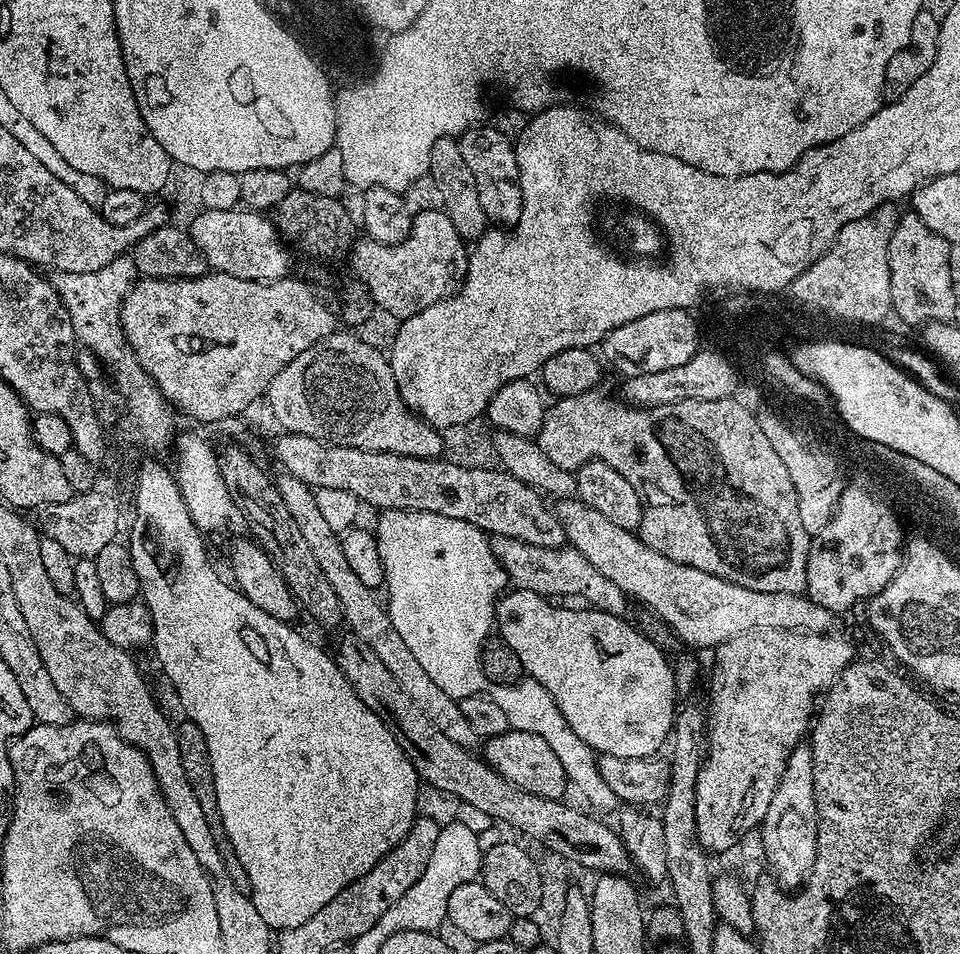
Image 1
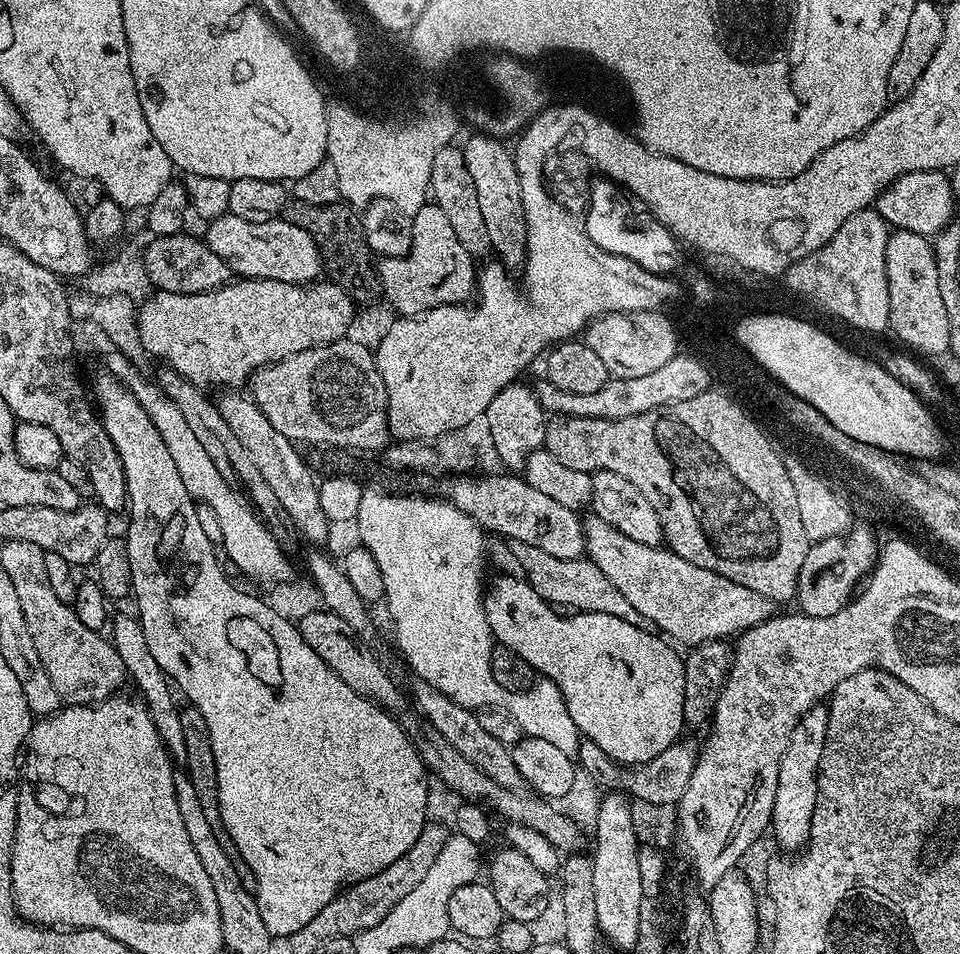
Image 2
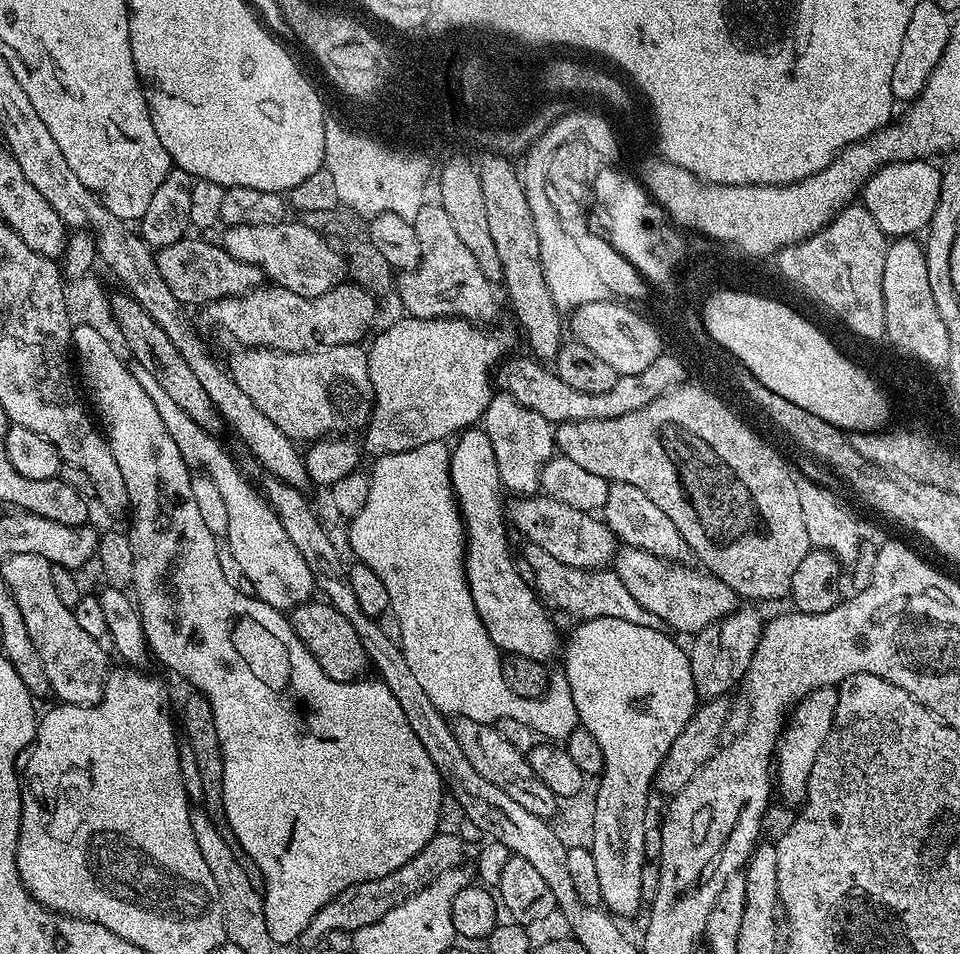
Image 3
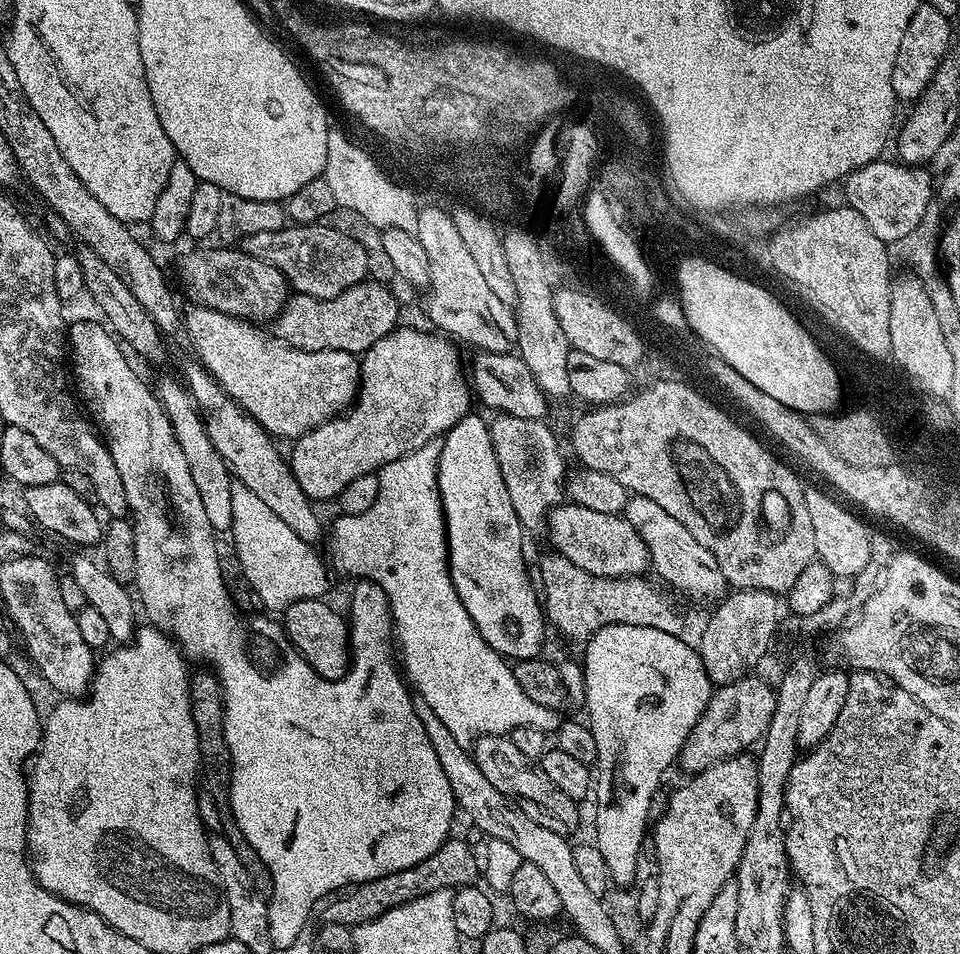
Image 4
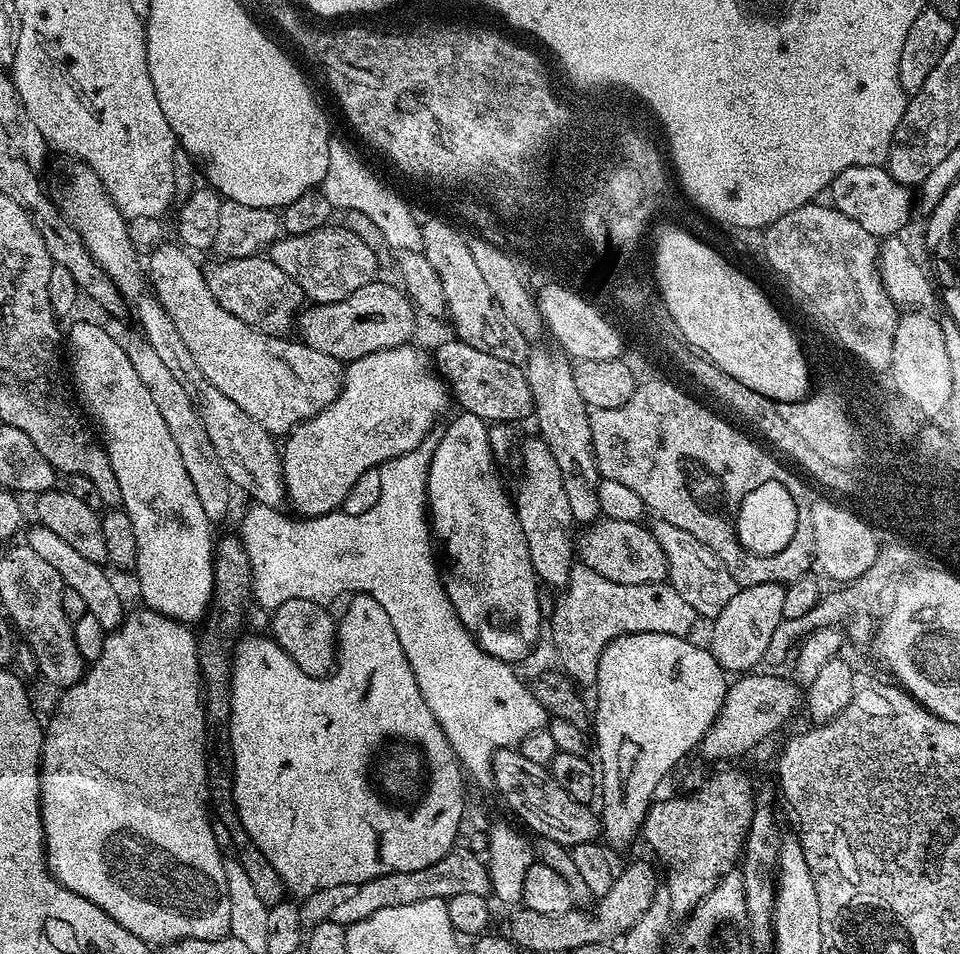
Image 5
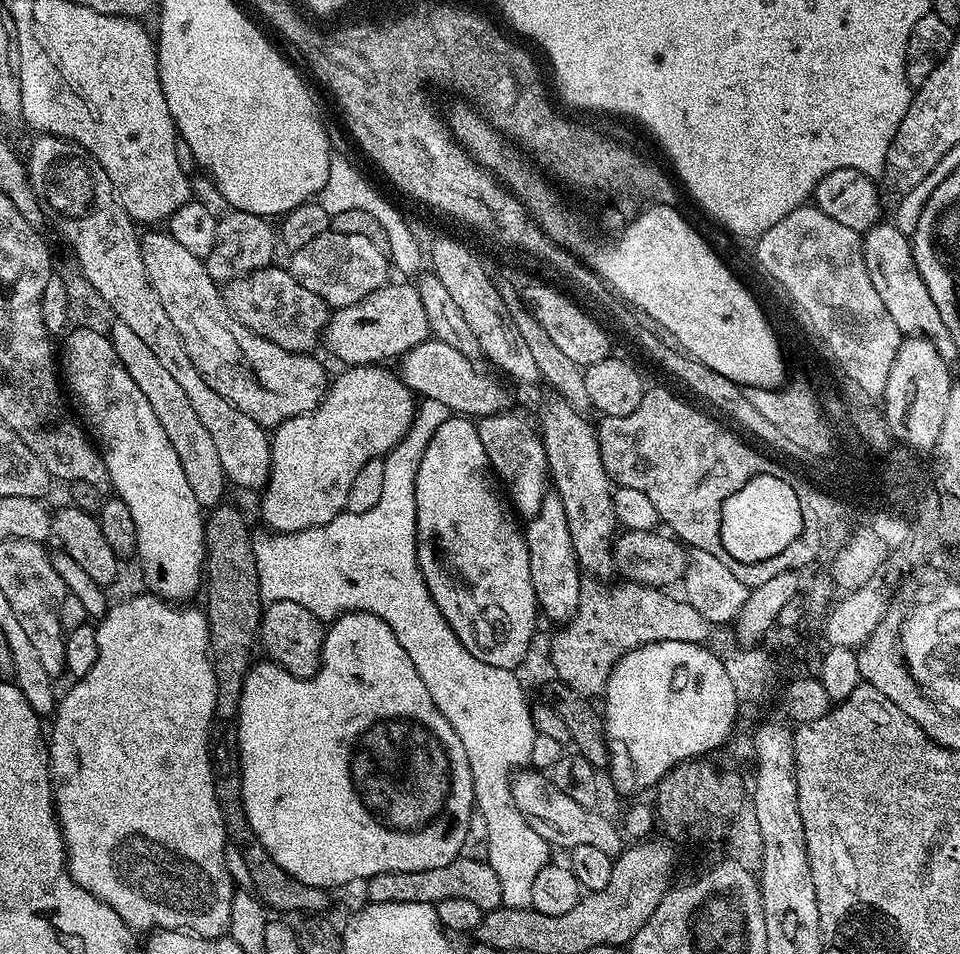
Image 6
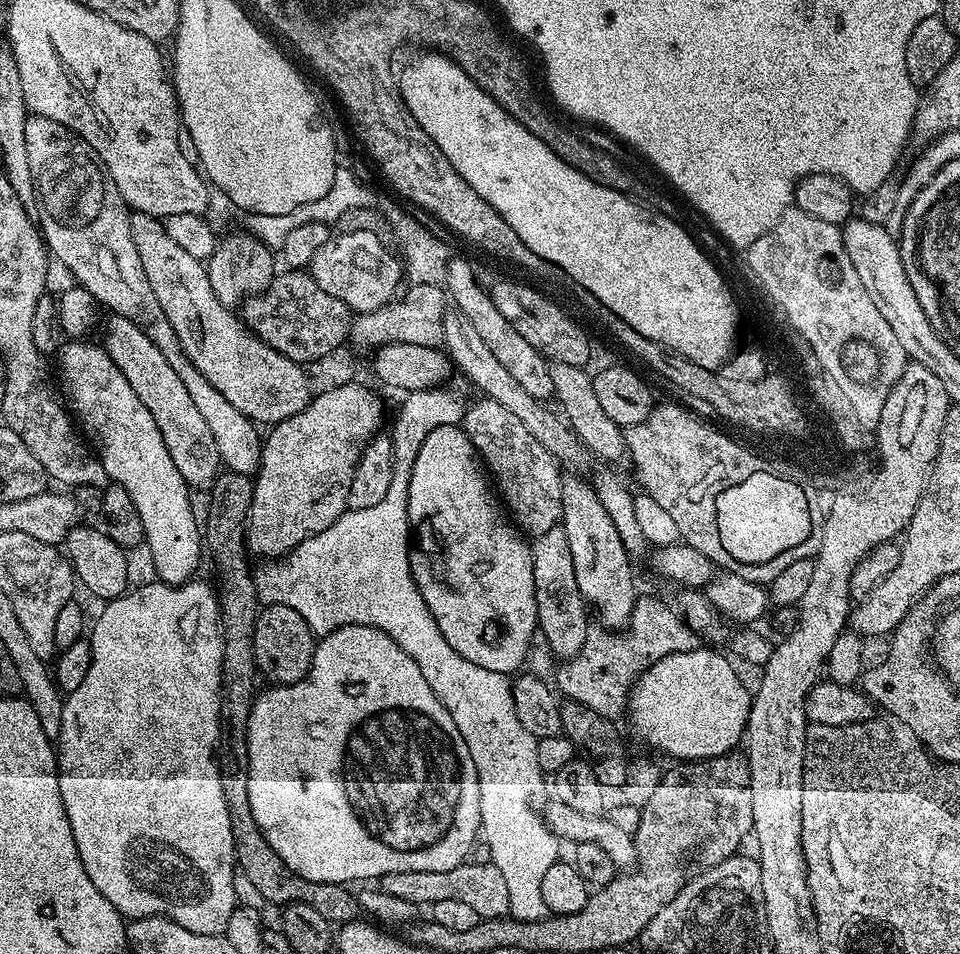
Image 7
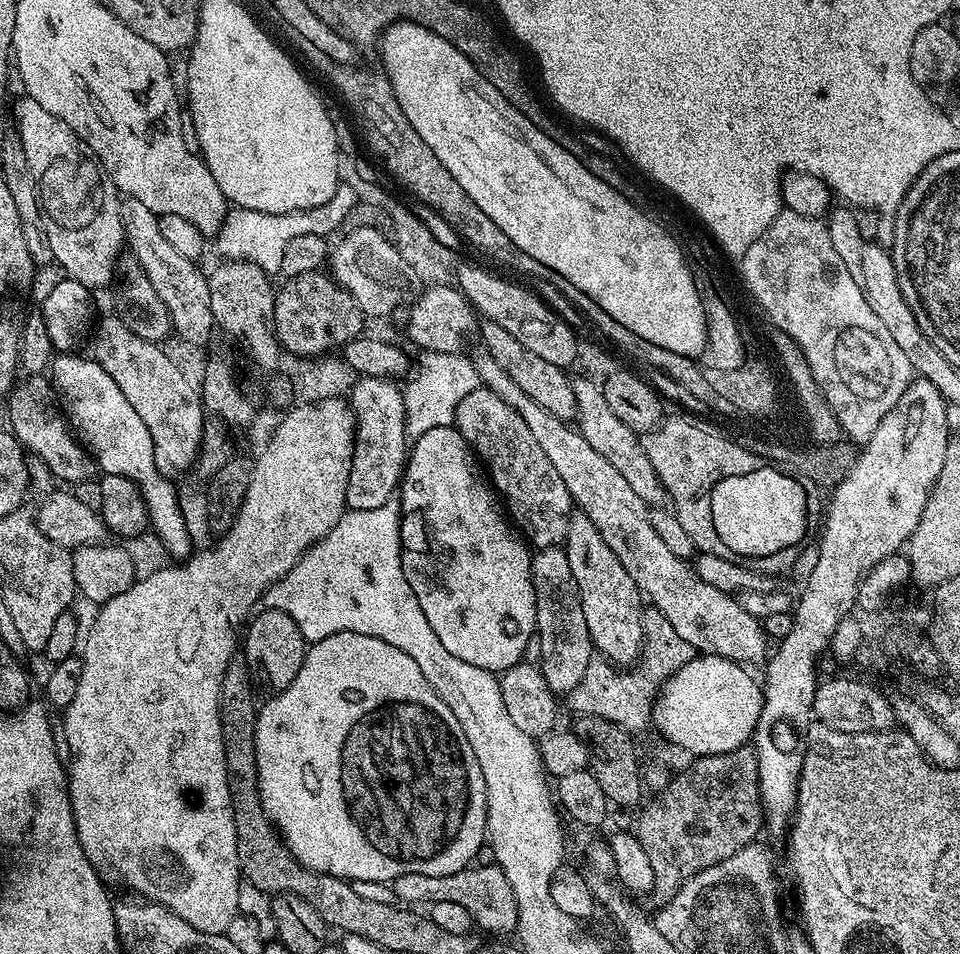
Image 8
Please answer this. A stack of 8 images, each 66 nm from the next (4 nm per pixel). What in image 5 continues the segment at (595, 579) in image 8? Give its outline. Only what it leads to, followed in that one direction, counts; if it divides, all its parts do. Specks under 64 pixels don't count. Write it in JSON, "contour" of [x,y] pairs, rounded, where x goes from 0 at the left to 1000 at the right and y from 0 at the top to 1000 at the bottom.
{"contour":[[[555,364],[550,370],[548,389],[550,391],[550,404],[554,414],[554,430],[561,460],[569,463],[573,476],[577,478],[577,484],[581,486],[581,494],[585,497],[585,509],[590,509],[590,522],[594,526],[594,539],[601,550],[613,551],[626,540],[625,536],[625,505],[626,498],[621,492],[621,481],[617,475],[617,460],[615,449],[613,423],[602,413],[602,405],[598,405],[596,395],[597,378],[582,367],[574,369],[571,365]]]}

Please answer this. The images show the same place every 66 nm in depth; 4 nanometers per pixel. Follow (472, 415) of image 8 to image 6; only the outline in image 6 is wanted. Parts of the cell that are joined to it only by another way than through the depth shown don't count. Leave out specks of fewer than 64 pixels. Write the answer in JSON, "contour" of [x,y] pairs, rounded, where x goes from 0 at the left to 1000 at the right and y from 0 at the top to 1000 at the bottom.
{"contour":[[[530,430],[514,436],[501,436],[496,440],[496,450],[498,459],[502,459],[506,480],[513,485],[514,496],[519,500],[534,534],[543,542],[553,543],[558,540],[573,516],[569,472],[561,452],[555,445],[553,449],[544,437],[536,436],[535,433],[536,431]]]}

